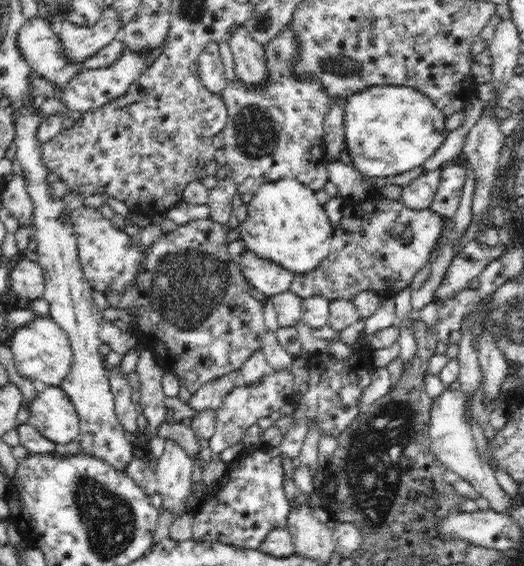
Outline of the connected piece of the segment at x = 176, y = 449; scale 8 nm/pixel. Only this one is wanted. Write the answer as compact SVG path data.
M165 439L164 453L156 467L157 492L162 496L162 508L174 512L174 517L188 511L186 496L190 494L194 461L172 439Z

